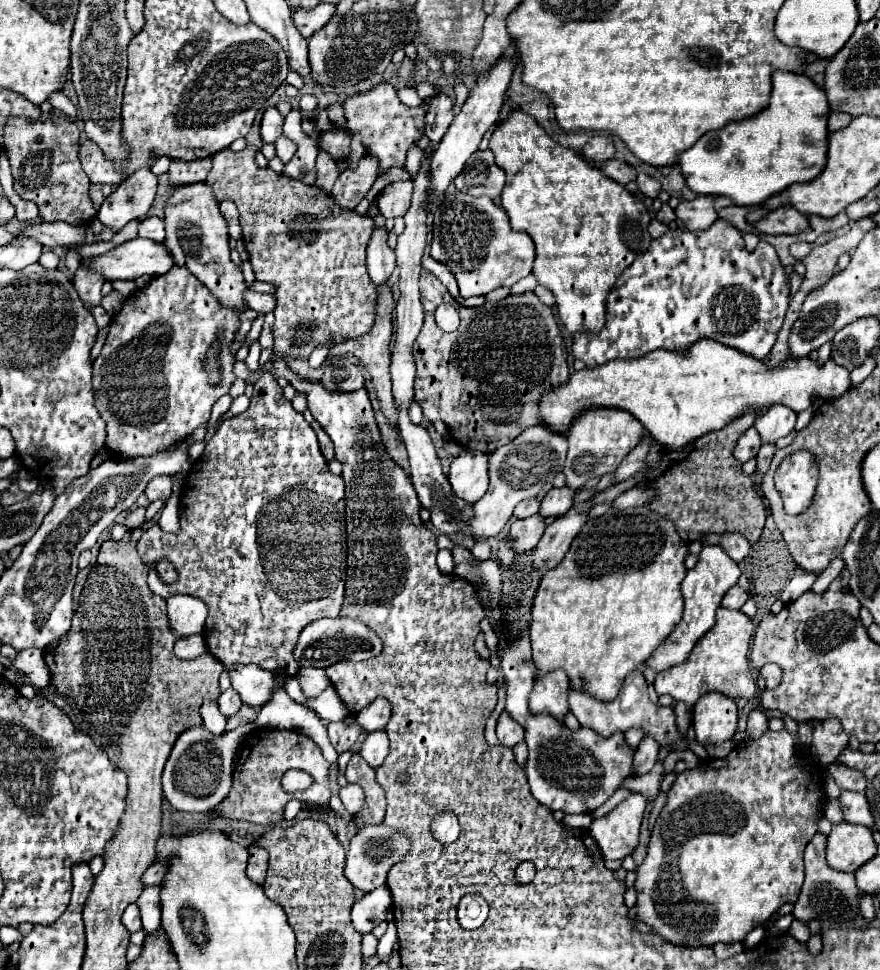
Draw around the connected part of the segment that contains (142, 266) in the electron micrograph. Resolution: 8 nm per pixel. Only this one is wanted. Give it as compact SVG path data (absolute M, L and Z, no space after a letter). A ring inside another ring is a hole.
M135 238L103 256L83 260L83 264L89 270L101 272L107 280L135 280L143 274L163 276L171 270L175 260L163 244Z

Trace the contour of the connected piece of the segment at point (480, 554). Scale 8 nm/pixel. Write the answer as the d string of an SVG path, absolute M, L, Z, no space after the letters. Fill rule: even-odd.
M477 542L473 548L471 548L471 556L477 564L485 562L491 558L491 544L489 542Z

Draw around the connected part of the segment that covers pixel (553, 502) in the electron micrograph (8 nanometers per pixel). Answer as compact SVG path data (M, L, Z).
M563 486L563 488L551 488L547 492L547 496L543 498L543 502L541 502L541 514L547 520L563 516L573 506L575 494L577 494L577 490L571 490L567 486Z

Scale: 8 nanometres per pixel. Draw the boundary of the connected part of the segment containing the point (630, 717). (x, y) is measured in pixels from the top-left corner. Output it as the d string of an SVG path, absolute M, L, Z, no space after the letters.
M633 670L625 676L625 682L619 690L619 696L611 702L601 702L601 700L595 700L593 696L589 696L583 690L569 688L569 708L571 708L571 712L575 714L575 718L579 720L581 726L595 728L595 732L599 732L601 736L611 736L613 732L627 732L629 728L637 726L637 728L643 728L645 734L653 734L657 738L657 742L661 742L661 746L667 744L667 742L675 742L675 750L685 748L685 744L679 736L679 730L675 726L673 708L659 706L659 704L651 702L647 682L645 682L641 670Z

